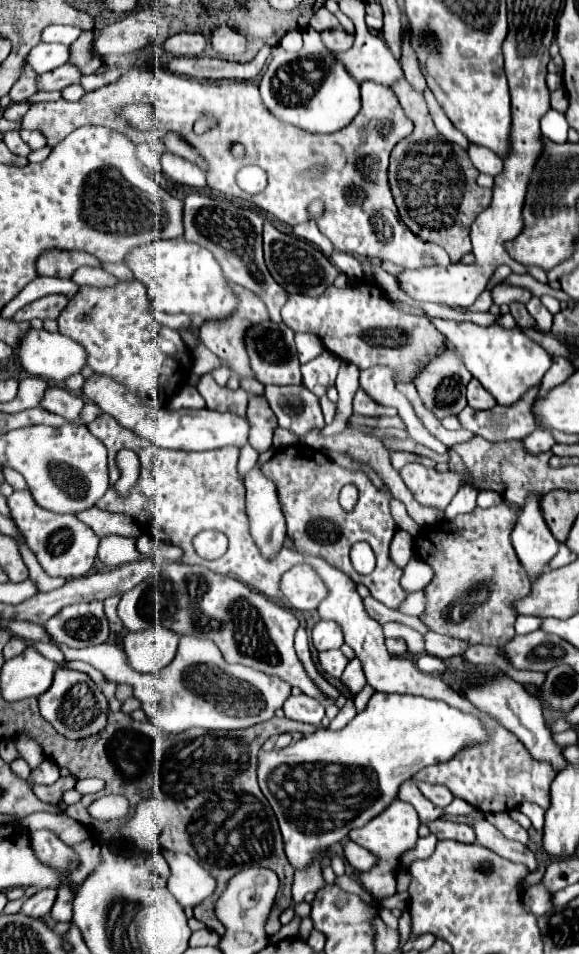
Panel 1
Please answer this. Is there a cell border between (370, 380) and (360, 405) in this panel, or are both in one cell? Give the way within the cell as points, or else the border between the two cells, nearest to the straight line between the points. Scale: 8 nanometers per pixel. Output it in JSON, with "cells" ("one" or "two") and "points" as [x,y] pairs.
{"cells":"two","points":[[360,386],[362,390],[366,391],[366,394],[370,395],[370,398],[374,399],[374,402],[395,408]]}

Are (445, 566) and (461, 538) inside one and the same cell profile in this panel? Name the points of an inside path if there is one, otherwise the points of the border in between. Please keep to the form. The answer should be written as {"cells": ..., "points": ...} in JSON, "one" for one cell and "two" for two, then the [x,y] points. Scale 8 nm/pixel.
{"cells":"one","points":[[457,558]]}

